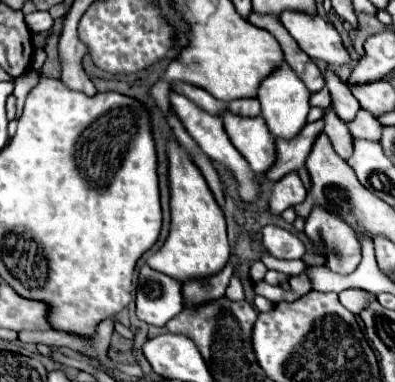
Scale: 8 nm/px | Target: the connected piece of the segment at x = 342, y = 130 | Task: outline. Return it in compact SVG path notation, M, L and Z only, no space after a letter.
M324 109L324 133L330 137L334 151L342 159L348 159L352 155L352 135L346 123L338 119L332 109Z

